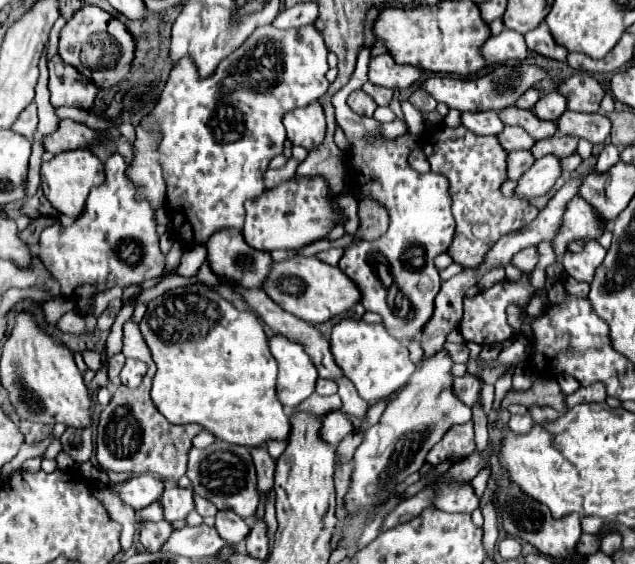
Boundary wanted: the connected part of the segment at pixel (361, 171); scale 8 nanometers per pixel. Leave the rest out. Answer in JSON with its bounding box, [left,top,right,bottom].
[333,48,455,344]

